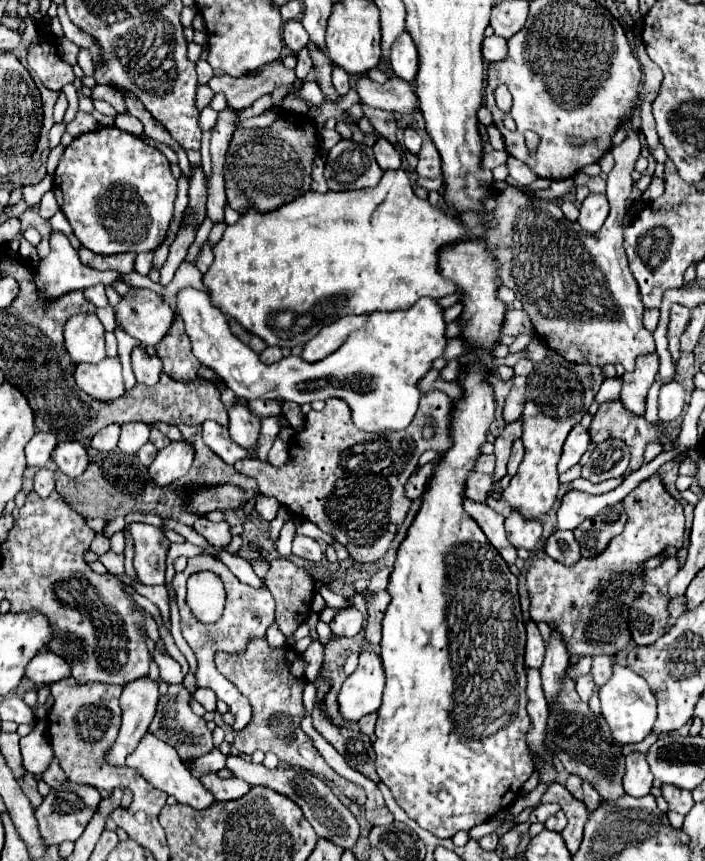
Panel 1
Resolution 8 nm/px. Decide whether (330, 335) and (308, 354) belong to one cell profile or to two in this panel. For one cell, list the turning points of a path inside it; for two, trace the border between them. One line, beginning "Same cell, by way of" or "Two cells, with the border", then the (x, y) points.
Same cell, by way of (317, 341)

